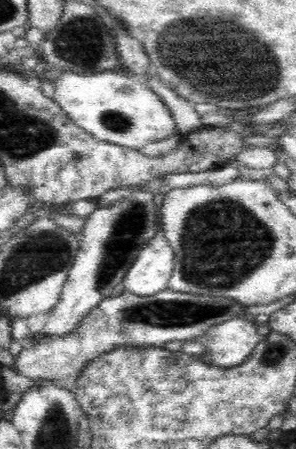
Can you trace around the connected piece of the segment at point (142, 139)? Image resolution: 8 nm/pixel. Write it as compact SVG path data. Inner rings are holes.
M114 70L93 74L57 71L51 73L51 76L55 82L53 100L78 128L91 133L97 140L140 150L147 143L177 134L176 122L170 114L170 109L164 105L160 96L147 86L141 76Z

